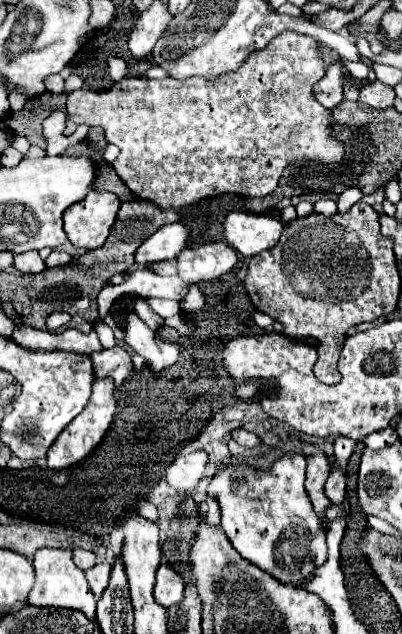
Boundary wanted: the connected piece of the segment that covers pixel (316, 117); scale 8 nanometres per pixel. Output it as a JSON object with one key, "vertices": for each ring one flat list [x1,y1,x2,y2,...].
{"vertices":[[286,30,282,34,278,34,266,48,262,50,254,50,236,72,224,74,222,78,216,78,214,82,204,82,204,78,188,78,184,82,174,80,174,78,162,78,162,80,146,80,146,78,124,78,120,82,116,82,112,88,104,90,104,92,88,92,86,88,78,88,72,90,68,94,68,104,66,104,66,112,68,118,74,124,86,124,86,126,100,126,104,130,104,138,112,144,116,144,120,148,120,156,114,160,112,168,116,172,118,178,122,178,122,182,130,188,130,192,146,202,152,202,156,206,160,206,162,210,178,210,182,206,190,206,190,204,198,204,204,198,210,196,218,196,218,194,240,194,246,198,262,198,268,196,276,190,280,178,282,178,282,170,288,168,292,162,300,162,300,160,314,160,320,164,340,164,344,158,344,142,340,138,336,138,336,122,332,116,332,110,326,110,312,94,312,88,318,80,322,80,326,74,326,66,318,54,318,42,312,36,306,34,298,34,292,30]]}

